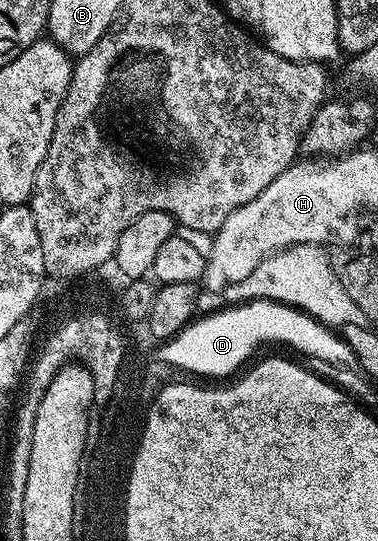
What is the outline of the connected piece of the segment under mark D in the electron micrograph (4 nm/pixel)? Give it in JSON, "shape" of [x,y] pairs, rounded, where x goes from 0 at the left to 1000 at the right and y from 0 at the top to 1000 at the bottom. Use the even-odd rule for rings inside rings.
{"shape":[[[675,555],[595,571],[534,591],[511,593],[474,619],[431,634],[415,654],[434,662],[492,662],[492,677],[534,688],[624,688],[638,678],[635,673],[688,636],[730,630],[765,636],[794,652],[836,665],[913,677],[926,688],[950,686],[937,651],[915,640],[907,623],[770,564],[741,562],[725,555]]]}

